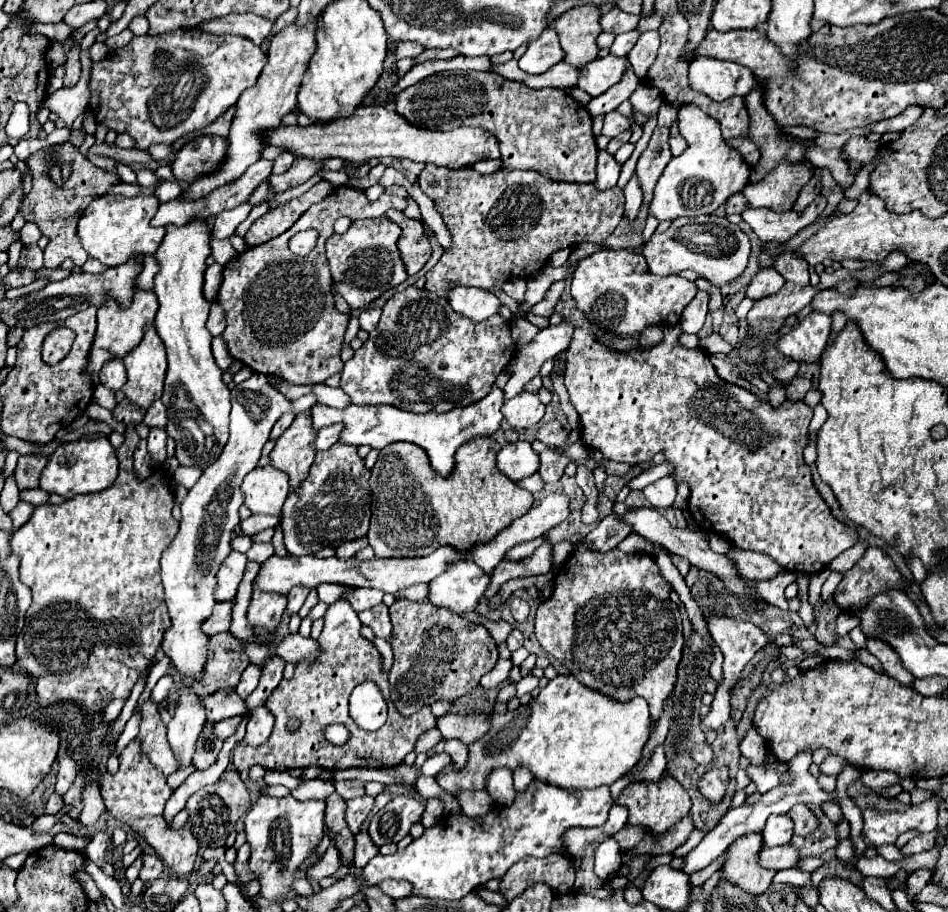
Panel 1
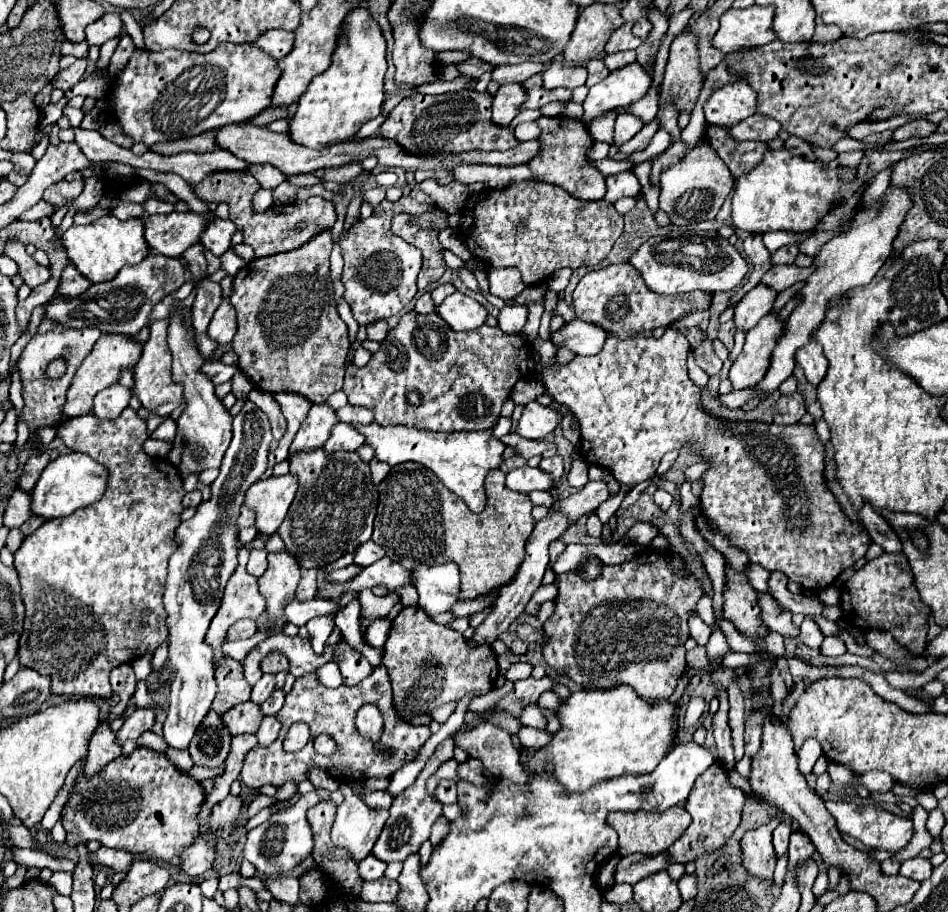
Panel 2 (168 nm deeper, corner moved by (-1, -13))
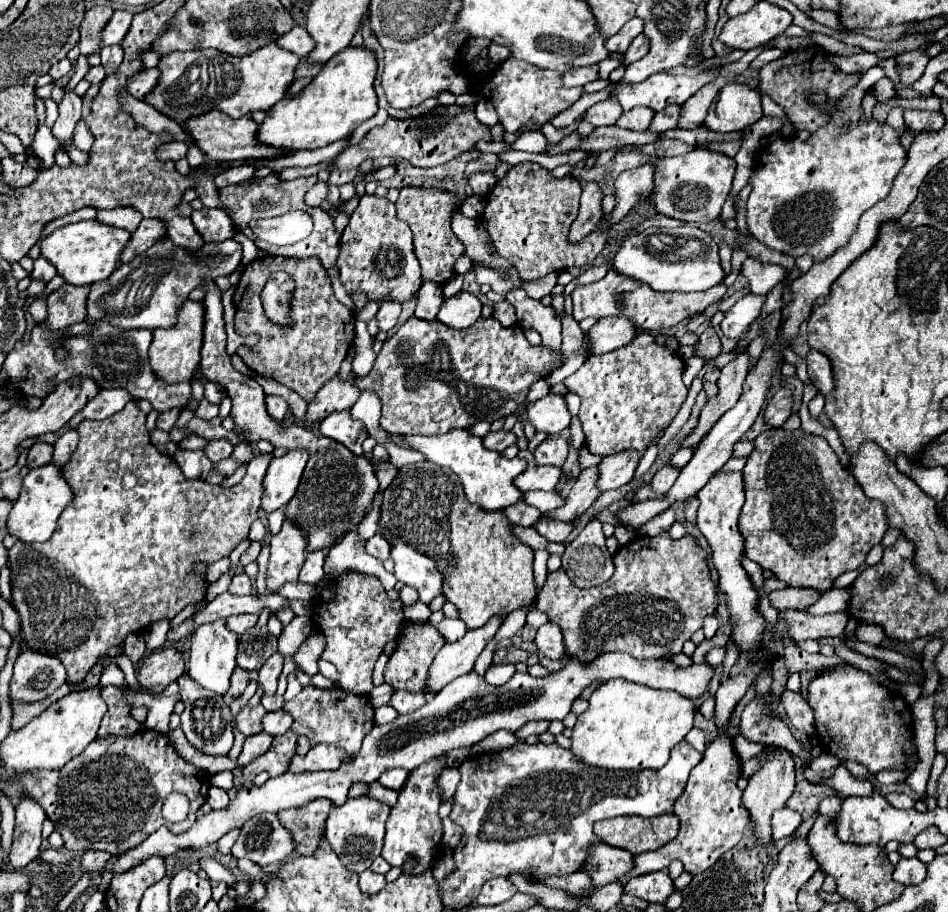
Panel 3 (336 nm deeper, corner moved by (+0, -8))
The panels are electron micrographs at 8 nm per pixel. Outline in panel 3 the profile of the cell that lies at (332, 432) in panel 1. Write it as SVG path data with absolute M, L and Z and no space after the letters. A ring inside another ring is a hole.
M349 409L339 411L339 413L331 413L329 417L325 417L321 421L319 433L325 435L325 437L329 437L329 439L335 439L337 443L343 443L357 457L363 455L361 443L369 437L365 425L361 421L351 419Z

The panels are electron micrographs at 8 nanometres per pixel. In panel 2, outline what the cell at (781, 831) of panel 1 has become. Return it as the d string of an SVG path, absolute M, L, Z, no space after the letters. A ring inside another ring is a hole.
M778 824L776 830L774 830L774 850L776 850L776 856L782 856L788 852L788 836L792 832L792 826L790 824Z

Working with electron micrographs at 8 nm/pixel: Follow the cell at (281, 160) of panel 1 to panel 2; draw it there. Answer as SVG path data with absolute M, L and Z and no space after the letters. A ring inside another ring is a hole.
M252 164L248 168L248 172L258 180L258 184L262 188L276 188L278 184L282 184L286 180L286 176L276 170L274 166L264 166L264 164Z

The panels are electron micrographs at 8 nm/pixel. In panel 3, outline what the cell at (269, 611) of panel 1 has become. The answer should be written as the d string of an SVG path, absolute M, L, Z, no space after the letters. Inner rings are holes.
M283 521L277 535L271 537L271 559L267 567L267 589L275 593L283 583L297 581L297 575L305 563L307 539L291 521Z

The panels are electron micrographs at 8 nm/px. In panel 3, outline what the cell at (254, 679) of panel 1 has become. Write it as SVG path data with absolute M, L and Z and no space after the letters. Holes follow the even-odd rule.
M275 653L267 659L267 663L259 669L259 683L265 691L265 695L275 695L275 689L277 689L277 679L281 675L281 669L283 669L283 655L281 653Z

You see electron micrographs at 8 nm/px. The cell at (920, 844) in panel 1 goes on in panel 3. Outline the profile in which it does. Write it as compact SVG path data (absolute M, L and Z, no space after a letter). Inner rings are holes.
M911 857L911 859L901 859L895 865L893 879L901 885L915 885L925 879L925 873L927 873L927 865L923 865L917 857Z

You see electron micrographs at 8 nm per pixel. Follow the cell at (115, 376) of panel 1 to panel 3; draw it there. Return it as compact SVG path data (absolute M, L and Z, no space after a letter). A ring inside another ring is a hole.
M101 389L87 405L85 409L81 409L79 413L75 413L75 417L71 417L69 427L77 429L77 425L85 419L107 419L115 413L119 413L133 397L125 391L125 389Z

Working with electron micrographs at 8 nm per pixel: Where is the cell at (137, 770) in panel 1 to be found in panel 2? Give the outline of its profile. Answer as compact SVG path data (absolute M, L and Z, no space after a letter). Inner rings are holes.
M136 748L130 756L118 756L90 780L78 776L74 792L62 810L66 844L74 848L78 842L98 840L102 846L164 860L182 870L182 854L200 834L196 814L202 804L202 786L188 774L178 772L166 754Z

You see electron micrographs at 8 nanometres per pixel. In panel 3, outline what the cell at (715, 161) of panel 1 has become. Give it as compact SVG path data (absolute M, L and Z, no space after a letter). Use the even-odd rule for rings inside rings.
M693 149L681 157L651 157L651 163L653 161L657 165L653 203L661 215L685 223L709 223L721 215L731 191L735 159L707 149Z

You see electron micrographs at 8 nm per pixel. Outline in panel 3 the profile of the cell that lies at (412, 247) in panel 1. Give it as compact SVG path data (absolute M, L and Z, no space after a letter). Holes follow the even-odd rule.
M403 187L397 199L397 217L407 221L413 231L415 255L421 263L423 279L433 283L447 283L453 277L455 261L465 253L463 243L451 233L451 217L459 211L463 199L457 197L455 191L445 189L425 189L425 187Z

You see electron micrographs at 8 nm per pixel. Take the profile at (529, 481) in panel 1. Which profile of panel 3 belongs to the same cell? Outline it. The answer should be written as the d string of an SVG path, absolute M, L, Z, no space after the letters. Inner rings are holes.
M527 491L523 501L537 507L541 513L549 513L553 509L563 507L563 497L553 491Z

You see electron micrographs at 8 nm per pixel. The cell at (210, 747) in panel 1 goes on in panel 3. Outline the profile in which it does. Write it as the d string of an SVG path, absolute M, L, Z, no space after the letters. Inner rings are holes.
M187 675L179 677L177 683L181 687L181 699L183 699L183 705L185 705L185 711L181 713L181 729L187 737L187 741L195 749L199 749L207 755L227 755L231 745L233 745L233 733L231 733L233 715L229 711L229 705L223 701L221 695L203 689L201 685L197 685Z

